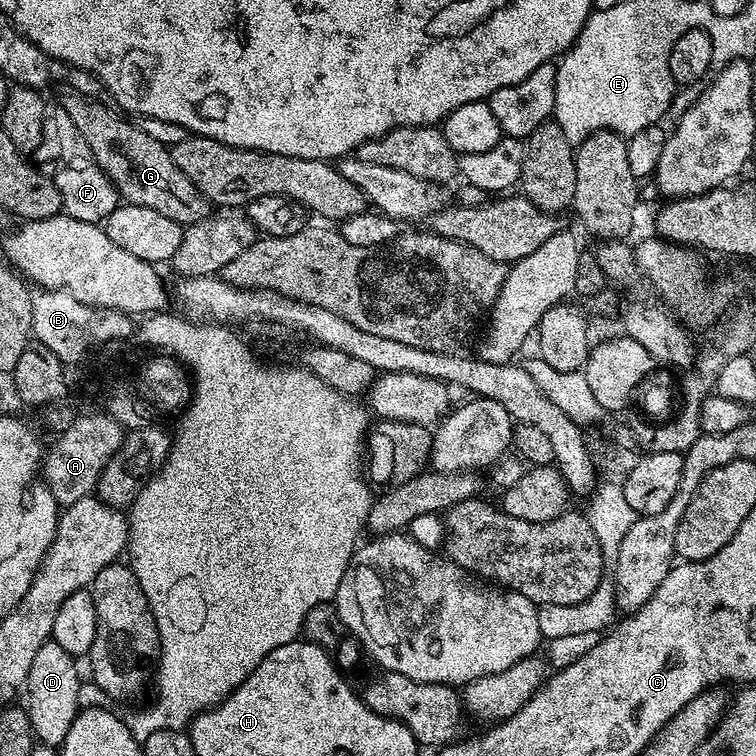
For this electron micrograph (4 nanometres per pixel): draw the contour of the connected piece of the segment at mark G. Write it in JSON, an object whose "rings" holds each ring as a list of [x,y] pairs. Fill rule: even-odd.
{"rings":[[[65,91],[63,95],[58,100],[60,107],[70,114],[70,122],[74,122],[82,138],[86,138],[95,167],[108,175],[121,201],[146,206],[146,210],[158,210],[158,214],[182,226],[208,219],[210,201],[200,193],[198,186],[194,186],[194,182],[190,182],[190,178],[186,178],[186,174],[182,174],[182,170],[178,170],[169,145],[150,138],[146,130],[125,118],[115,107],[99,104],[77,92]]]}

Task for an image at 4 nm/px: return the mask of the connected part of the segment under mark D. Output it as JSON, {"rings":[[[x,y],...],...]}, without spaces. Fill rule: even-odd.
{"rings":[[[48,641],[38,648],[38,653],[30,666],[30,674],[24,687],[28,698],[26,711],[31,719],[33,735],[45,747],[63,745],[66,734],[80,709],[80,686],[82,677],[78,672],[75,657],[67,654],[62,646]]]}

